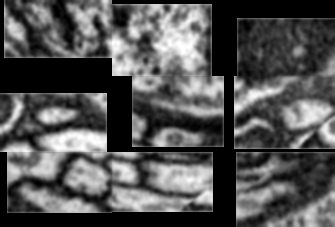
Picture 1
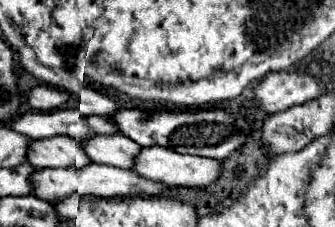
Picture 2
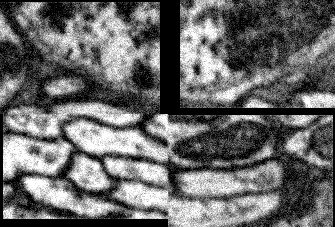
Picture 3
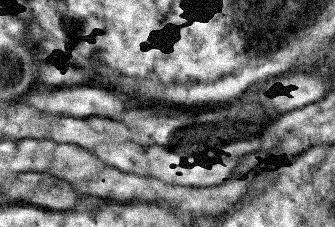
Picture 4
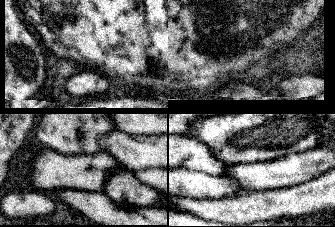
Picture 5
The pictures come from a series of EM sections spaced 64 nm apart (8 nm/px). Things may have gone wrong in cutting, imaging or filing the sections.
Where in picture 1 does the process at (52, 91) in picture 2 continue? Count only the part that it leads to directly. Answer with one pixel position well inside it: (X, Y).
(54, 117)

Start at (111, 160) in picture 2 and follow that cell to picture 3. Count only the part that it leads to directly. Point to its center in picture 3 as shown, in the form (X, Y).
(121, 168)

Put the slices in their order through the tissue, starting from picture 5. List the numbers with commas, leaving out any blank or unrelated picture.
5, 3, 1, 4, 2

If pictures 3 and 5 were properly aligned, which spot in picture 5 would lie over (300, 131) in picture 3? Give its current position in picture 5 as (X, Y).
(334, 123)

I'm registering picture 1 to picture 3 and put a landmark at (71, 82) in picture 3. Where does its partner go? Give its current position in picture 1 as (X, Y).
(75, 111)

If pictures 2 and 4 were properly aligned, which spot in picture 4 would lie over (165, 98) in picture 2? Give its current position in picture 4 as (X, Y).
(164, 99)

